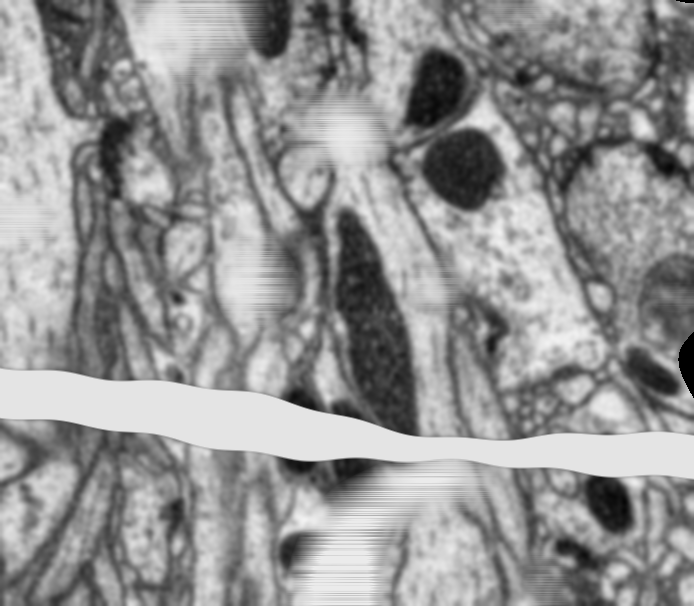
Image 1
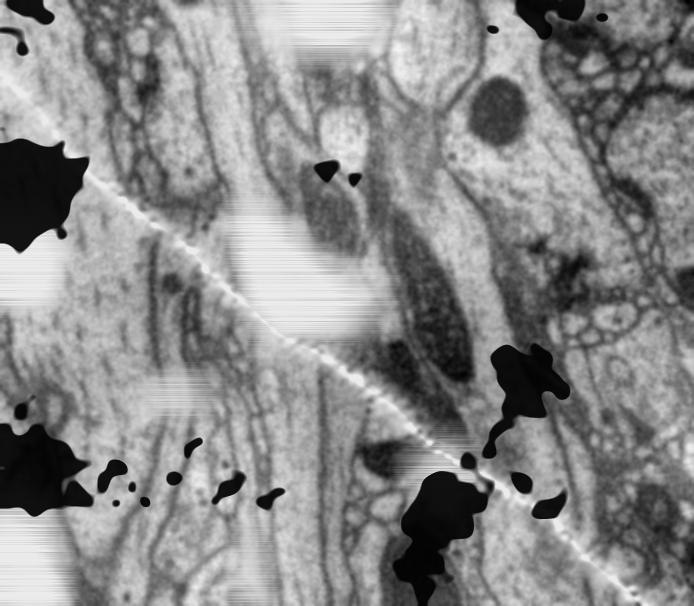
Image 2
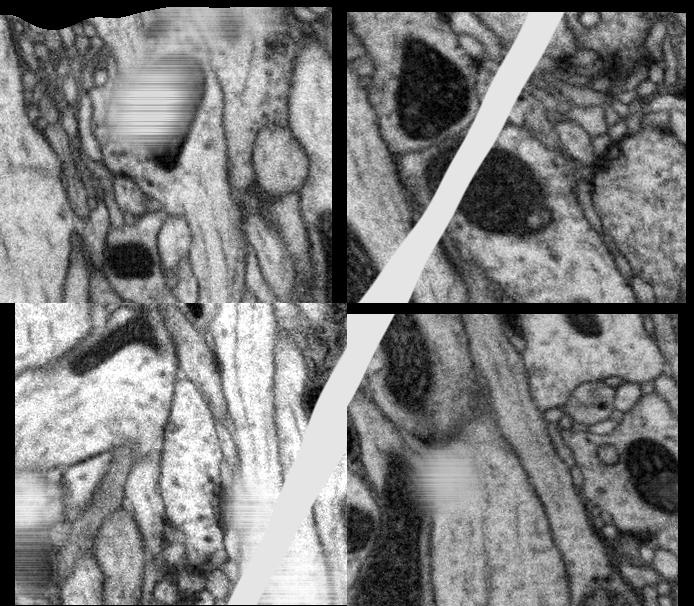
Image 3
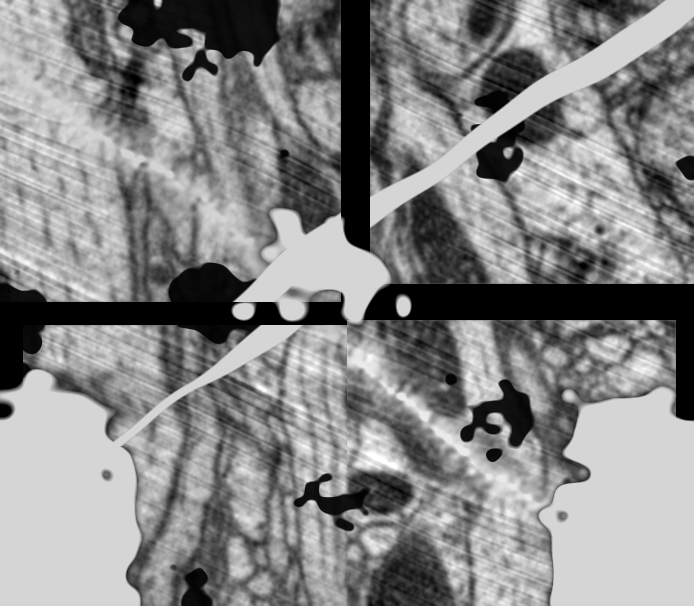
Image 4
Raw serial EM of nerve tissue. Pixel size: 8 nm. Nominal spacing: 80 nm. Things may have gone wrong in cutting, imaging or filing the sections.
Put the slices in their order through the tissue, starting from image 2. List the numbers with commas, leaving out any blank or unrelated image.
2, 4, 1, 3

